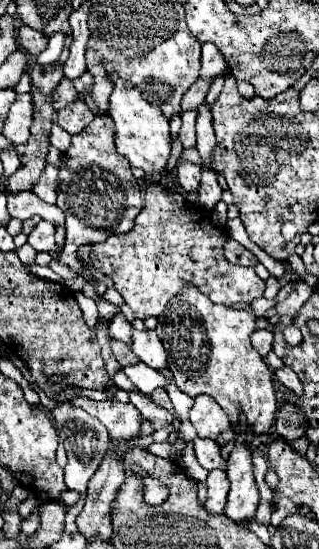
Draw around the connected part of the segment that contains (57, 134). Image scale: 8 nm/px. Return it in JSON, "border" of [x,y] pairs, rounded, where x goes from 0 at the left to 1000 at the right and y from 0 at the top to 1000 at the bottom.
{"border":[[[166,224],[166,235],[160,235],[160,264],[191,279],[210,275],[210,268],[223,268],[223,246],[204,235],[191,235],[179,224]]]}

